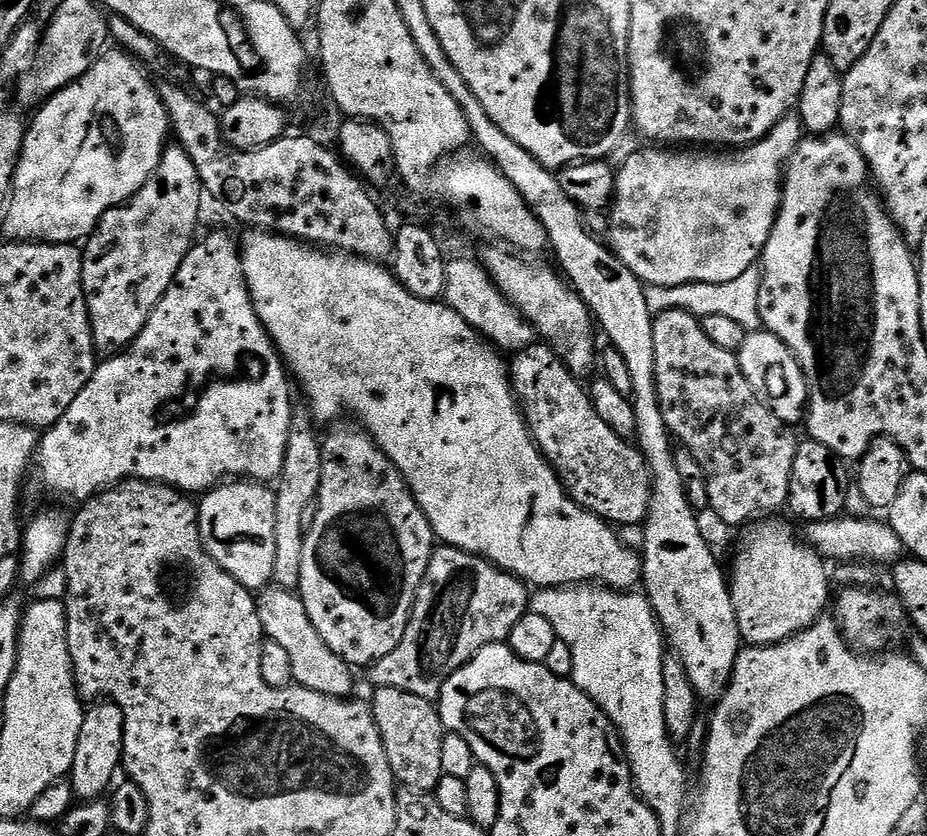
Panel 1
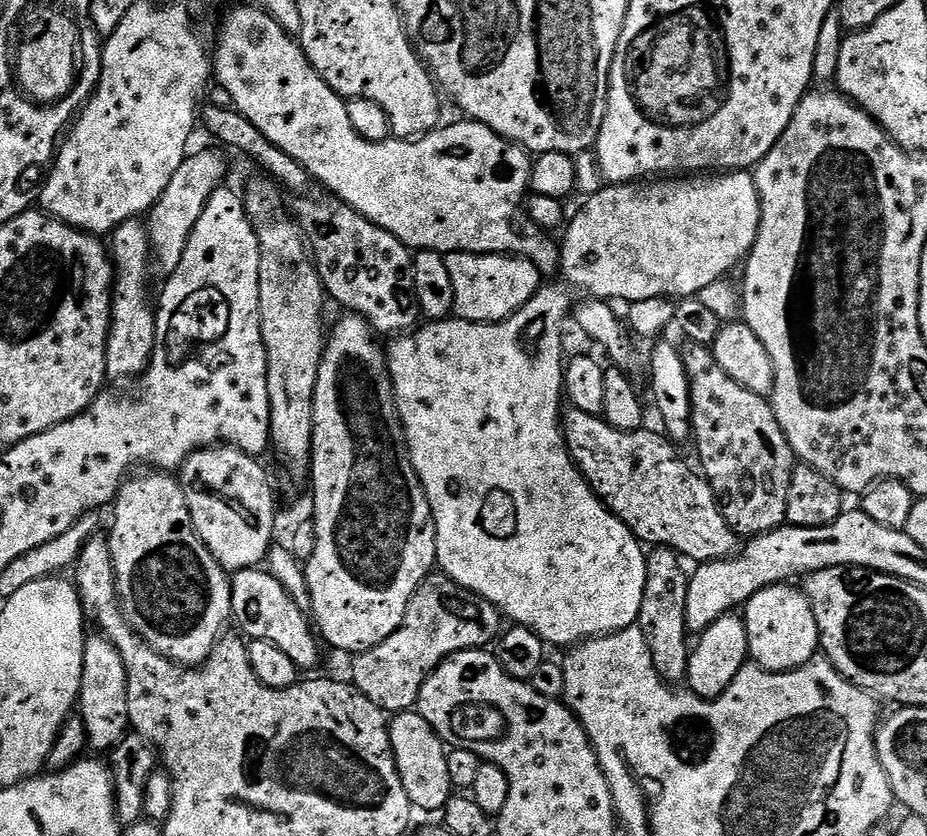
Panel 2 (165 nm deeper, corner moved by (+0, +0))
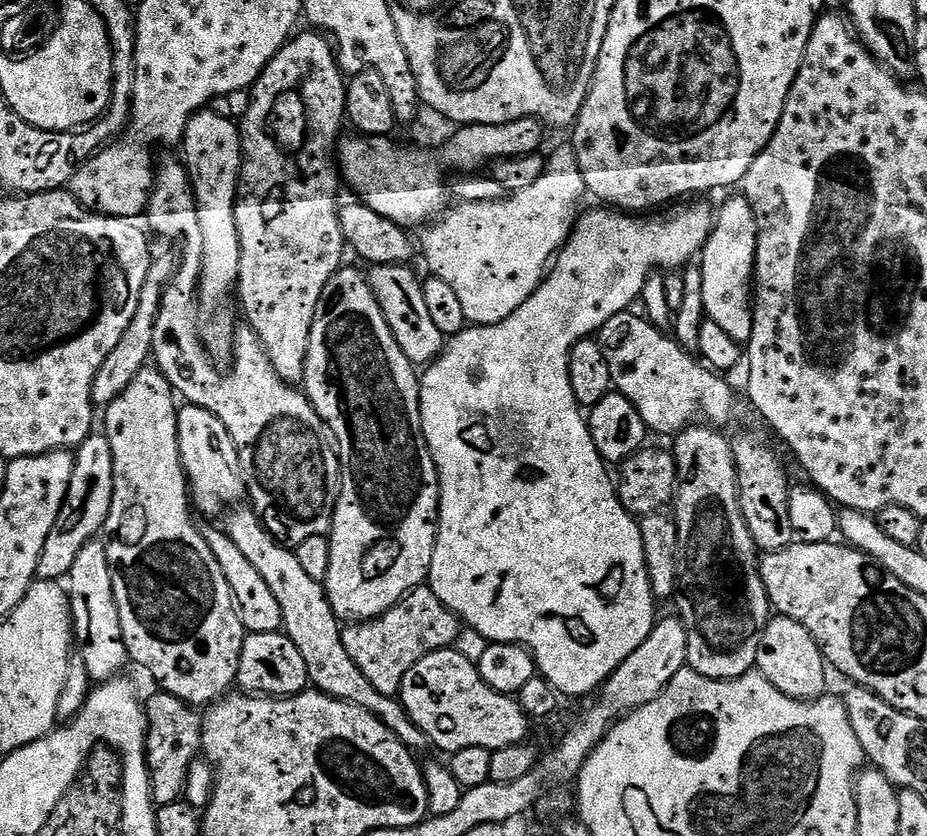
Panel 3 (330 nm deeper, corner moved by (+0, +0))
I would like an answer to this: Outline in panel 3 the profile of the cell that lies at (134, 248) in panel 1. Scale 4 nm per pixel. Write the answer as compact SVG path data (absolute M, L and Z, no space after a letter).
M145 366L136 375L134 382L130 382L130 386L126 386L126 390L122 390L122 394L118 394L118 398L114 398L114 402L110 402L103 409L104 428L102 428L102 432L103 435L107 436L110 450L114 454L114 502L110 506L108 521L104 523L106 558L110 562L110 574L114 578L114 598L118 602L118 618L122 618L122 638L126 642L129 661L133 665L141 664L160 683L157 685L163 691L174 694L178 699L193 706L201 706L200 704L211 706L217 700L229 695L231 688L228 687L233 687L236 684L238 662L242 658L242 646L246 633L240 615L236 612L230 582L226 582L226 574L222 574L222 566L218 566L218 558L214 558L206 538L202 538L197 521L192 521L190 485L188 477L184 474L178 450L177 411L178 397L172 391L168 379L155 366Z

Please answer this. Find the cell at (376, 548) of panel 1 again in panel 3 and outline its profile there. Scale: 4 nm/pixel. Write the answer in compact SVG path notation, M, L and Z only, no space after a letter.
M341 267L330 282L326 282L326 290L322 290L322 302L318 306L318 314L314 318L314 326L310 330L310 350L306 354L306 370L302 391L318 410L322 422L334 430L334 438L340 447L340 496L336 500L336 509L332 515L332 530L329 539L330 566L329 572L322 581L328 601L334 610L337 620L341 622L367 622L378 620L387 614L398 601L403 600L409 592L421 587L428 579L428 571L434 558L436 535L440 529L440 475L436 469L434 458L428 449L428 443L422 430L422 414L420 413L420 376L417 369L402 354L402 346L394 338L386 318L382 314L382 306L374 298L374 290L368 284L367 275L356 268Z

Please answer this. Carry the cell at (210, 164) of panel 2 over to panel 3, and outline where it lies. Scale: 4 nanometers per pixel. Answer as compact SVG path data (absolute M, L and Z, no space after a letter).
M160 258L153 259L146 282L142 286L142 294L138 298L138 314L134 314L134 322L130 324L130 330L126 330L126 334L122 336L122 342L118 342L118 346L114 346L114 350L110 350L110 358L106 358L106 362L102 362L102 366L94 378L93 405L106 406L110 402L114 402L114 398L118 398L118 394L122 394L122 390L126 390L126 386L130 386L130 382L134 382L136 375L149 363L152 356L154 328L160 313L160 303L164 297L165 287L172 279L173 271L171 263L168 265Z

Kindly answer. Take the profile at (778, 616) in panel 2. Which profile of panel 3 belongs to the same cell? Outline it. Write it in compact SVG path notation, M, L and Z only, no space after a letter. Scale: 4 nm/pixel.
M779 614L769 619L762 634L762 642L758 646L758 658L754 668L764 675L770 686L782 690L782 694L795 700L819 700L826 692L824 667L824 655L818 650L818 642L814 642L806 626Z

